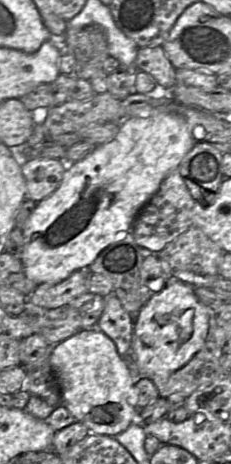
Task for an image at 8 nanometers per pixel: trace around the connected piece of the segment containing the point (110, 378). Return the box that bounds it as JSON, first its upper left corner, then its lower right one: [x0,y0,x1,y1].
[48,328,137,436]

